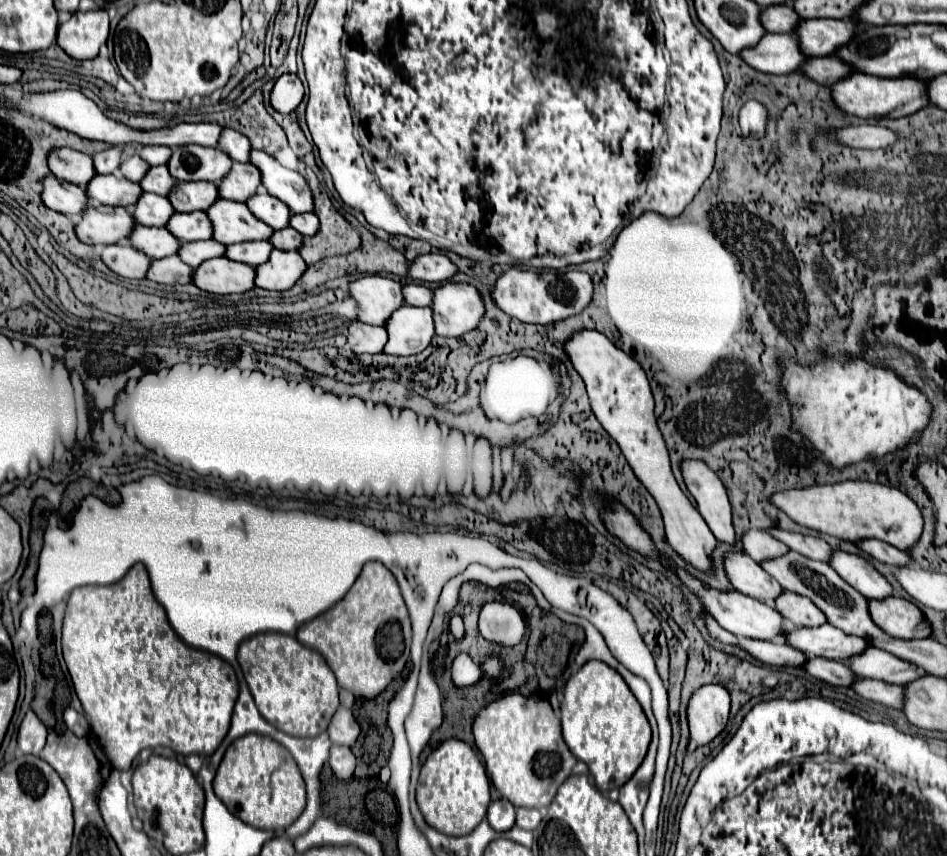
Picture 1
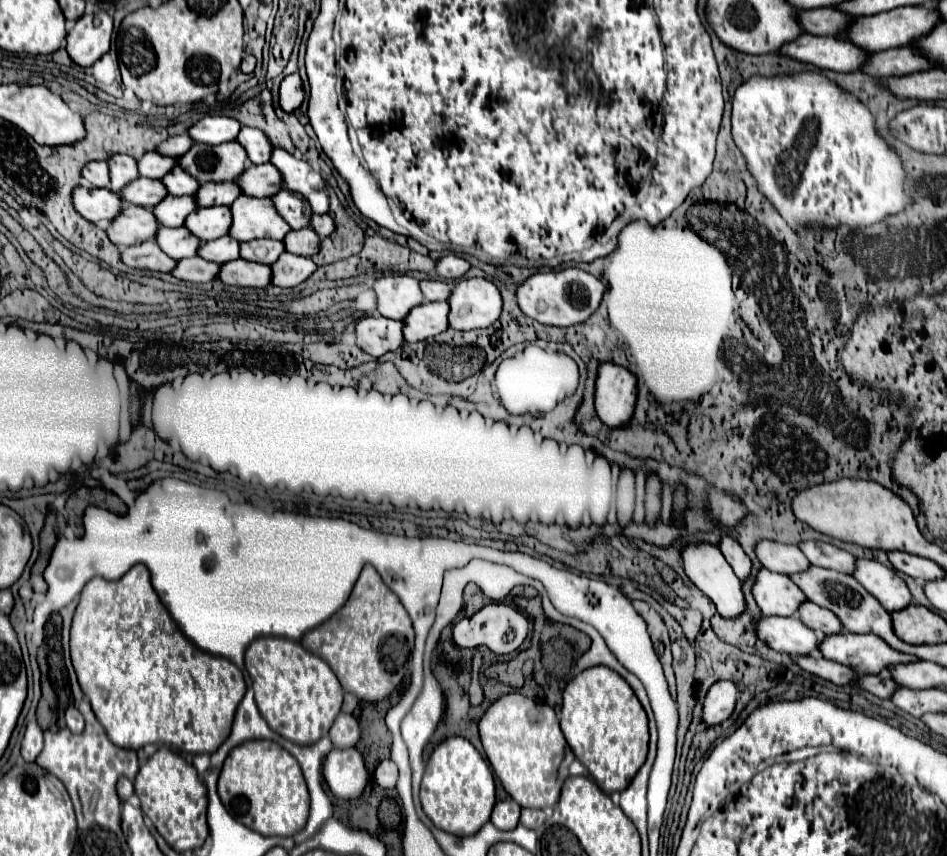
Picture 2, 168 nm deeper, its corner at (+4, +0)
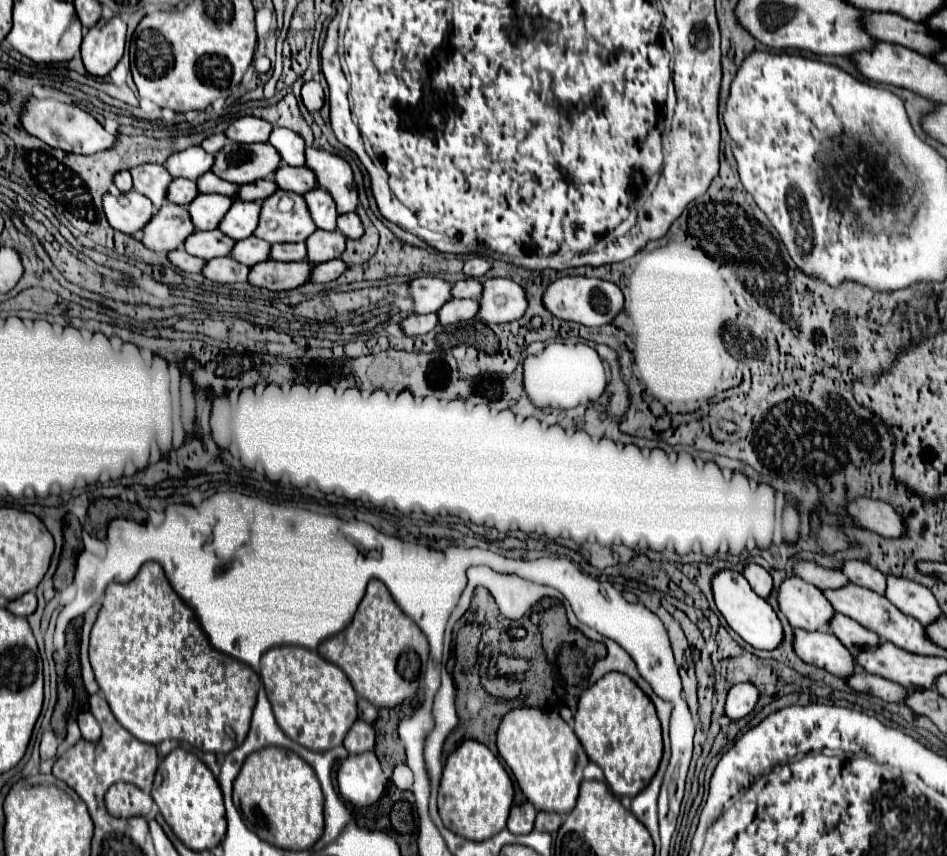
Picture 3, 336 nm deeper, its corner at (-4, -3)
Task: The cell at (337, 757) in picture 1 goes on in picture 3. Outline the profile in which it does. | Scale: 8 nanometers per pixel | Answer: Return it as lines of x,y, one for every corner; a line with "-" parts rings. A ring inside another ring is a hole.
373,752
349,754
337,772
337,786
345,802
371,806
379,800
387,784
381,764

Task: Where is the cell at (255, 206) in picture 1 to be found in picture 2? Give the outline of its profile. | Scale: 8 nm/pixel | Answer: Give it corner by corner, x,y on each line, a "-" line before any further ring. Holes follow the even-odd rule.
281,189
275,197
275,207
279,209
281,217
289,221
291,229
303,229
311,225
311,209
305,209
305,199
299,193

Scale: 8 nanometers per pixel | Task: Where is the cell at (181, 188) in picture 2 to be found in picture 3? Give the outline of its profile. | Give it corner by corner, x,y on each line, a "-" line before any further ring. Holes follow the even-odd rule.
205,172
203,176
199,176
199,180
195,180
195,184
199,188
199,194
213,192
213,194
223,194
223,196
235,196
235,192
239,188
231,182
225,182
221,178
217,178
213,172

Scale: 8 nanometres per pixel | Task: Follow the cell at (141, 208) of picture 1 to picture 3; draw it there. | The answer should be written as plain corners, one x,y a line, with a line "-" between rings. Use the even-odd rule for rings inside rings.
199,194
191,204
187,204
187,212
197,230
215,230
231,204
233,200
227,196

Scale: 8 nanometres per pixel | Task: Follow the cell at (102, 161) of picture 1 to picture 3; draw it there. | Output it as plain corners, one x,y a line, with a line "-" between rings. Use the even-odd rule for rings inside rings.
139,164
129,170
133,178
133,190
147,196
157,208
165,202
165,190
171,182
169,172
161,164

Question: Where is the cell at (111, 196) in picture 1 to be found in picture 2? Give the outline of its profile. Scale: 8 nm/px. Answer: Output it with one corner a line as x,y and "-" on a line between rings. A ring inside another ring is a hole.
139,177
139,181
133,181
131,185
127,185
127,189
121,191
121,197
127,203
155,207
159,201
163,201
167,197
167,187
163,185
163,181

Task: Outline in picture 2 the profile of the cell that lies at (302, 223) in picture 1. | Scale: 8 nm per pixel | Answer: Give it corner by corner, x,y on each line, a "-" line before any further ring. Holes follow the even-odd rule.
325,213
325,215
315,215
315,217
311,219
311,227
313,227
321,237
329,237
329,233
333,233
333,231
337,229
333,217
327,215
327,213

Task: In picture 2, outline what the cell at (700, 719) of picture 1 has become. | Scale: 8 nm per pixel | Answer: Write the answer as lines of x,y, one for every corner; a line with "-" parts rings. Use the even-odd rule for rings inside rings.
717,681
707,697
705,697
705,705
703,705
703,721
707,725
717,725
723,723
725,719
731,717
733,709
735,709
735,701
737,701
737,687
733,681

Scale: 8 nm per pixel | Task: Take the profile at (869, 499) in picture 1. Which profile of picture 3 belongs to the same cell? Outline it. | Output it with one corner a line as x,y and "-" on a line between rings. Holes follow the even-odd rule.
863,496
847,504
847,514
853,518
857,528
875,532
883,538
903,538
907,530
901,514
883,500
871,500

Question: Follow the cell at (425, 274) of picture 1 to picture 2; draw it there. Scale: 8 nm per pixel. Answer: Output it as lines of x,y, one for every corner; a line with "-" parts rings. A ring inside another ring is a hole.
449,253
437,261
437,273
443,279
461,279
469,271
469,267
471,267
469,261
465,261
463,257
457,257
453,253

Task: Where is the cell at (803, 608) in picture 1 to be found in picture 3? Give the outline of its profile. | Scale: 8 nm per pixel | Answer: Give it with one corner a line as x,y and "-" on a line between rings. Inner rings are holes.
835,614
831,618
829,632
833,632
843,642
843,646
849,648
851,652
873,648
873,646
877,646
881,642
875,632
863,628
861,624
857,624
855,620
851,620
851,618
843,616
843,614

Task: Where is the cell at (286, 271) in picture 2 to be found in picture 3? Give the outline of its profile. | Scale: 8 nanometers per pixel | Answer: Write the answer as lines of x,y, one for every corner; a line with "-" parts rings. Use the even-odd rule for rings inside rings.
329,260
329,262
315,264
313,270
311,270
311,282
331,282
339,274
343,274
345,268
347,266
341,260

